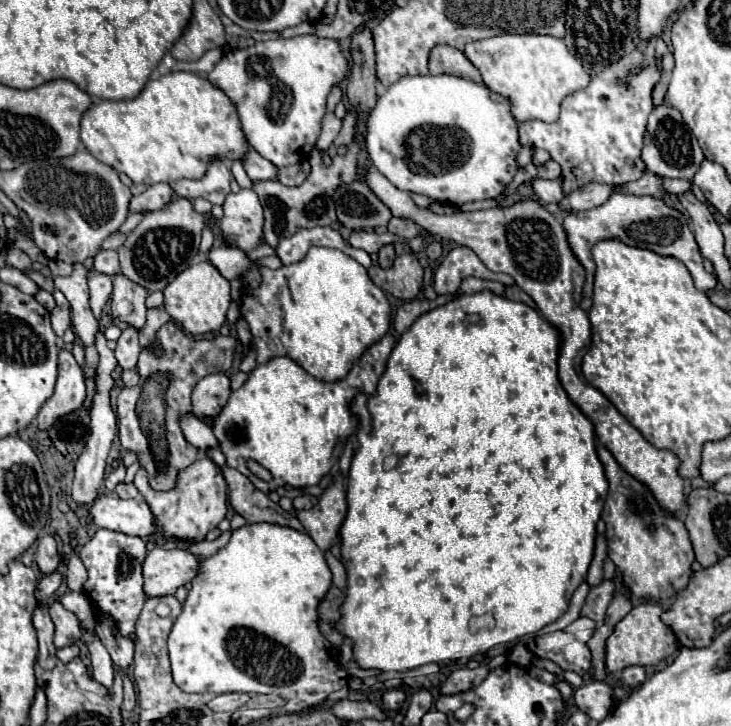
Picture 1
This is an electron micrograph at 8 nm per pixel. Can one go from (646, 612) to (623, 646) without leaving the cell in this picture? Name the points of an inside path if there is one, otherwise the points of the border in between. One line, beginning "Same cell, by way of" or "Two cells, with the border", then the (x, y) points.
Same cell, by way of (636, 631)

